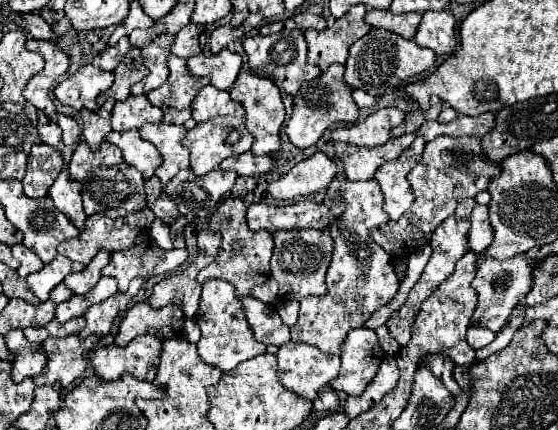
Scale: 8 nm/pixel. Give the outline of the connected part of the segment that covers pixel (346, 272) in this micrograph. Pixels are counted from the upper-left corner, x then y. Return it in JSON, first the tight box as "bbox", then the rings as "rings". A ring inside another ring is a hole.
{"bbox":[290,179,400,355],"rings":[[[346,179],[340,187],[340,199],[346,203],[344,213],[328,227],[334,239],[332,263],[326,273],[328,295],[326,297],[304,297],[300,301],[298,323],[290,329],[292,341],[308,343],[324,351],[326,355],[340,355],[342,343],[350,329],[362,327],[376,309],[388,305],[400,287],[398,275],[394,275],[392,255],[380,245],[372,243],[370,229],[390,221],[382,209],[382,191],[376,179],[350,181]]]}

